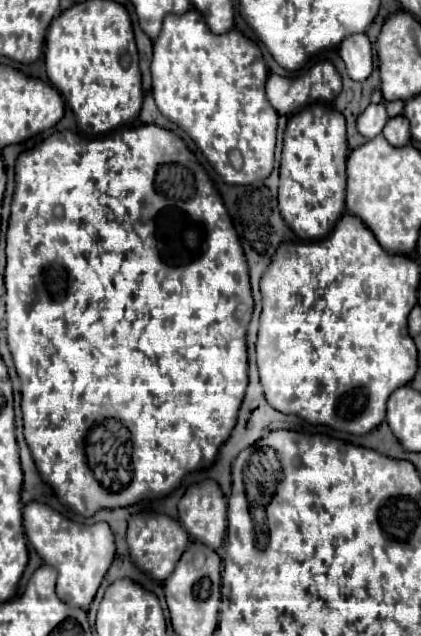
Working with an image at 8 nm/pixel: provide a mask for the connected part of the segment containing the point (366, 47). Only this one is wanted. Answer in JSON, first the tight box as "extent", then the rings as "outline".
{"extent":[339,34,373,82],"outline":[[[365,34],[359,36],[349,36],[341,46],[339,54],[347,66],[347,74],[351,80],[363,82],[369,78],[373,70],[373,52],[371,52],[371,42]]]}

